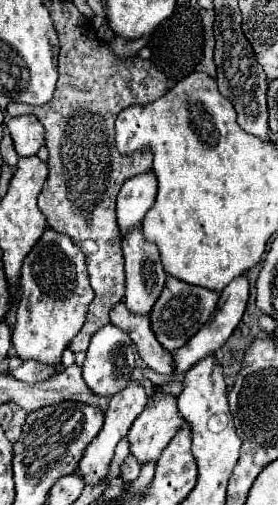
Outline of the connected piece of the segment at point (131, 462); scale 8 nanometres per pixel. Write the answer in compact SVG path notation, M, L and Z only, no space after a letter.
M128 455L124 460L119 476L126 482L134 481L138 476L141 469L137 459L133 455Z

